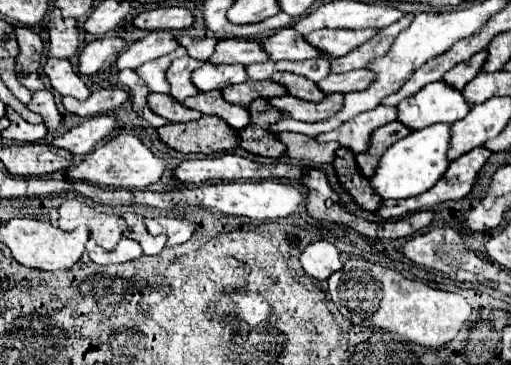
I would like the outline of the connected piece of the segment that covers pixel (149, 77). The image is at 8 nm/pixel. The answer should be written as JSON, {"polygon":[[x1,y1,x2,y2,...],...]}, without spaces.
{"polygon":[[179,46,177,51,173,51,173,55,165,55,161,59,153,59,153,61,145,63,141,69,137,69,137,73,149,85,151,91,155,91,155,93,169,93,171,89,169,89,169,81,167,81,165,73,167,73,169,65,173,63,173,59,179,59,183,55,187,55,187,51,182,46]]}

